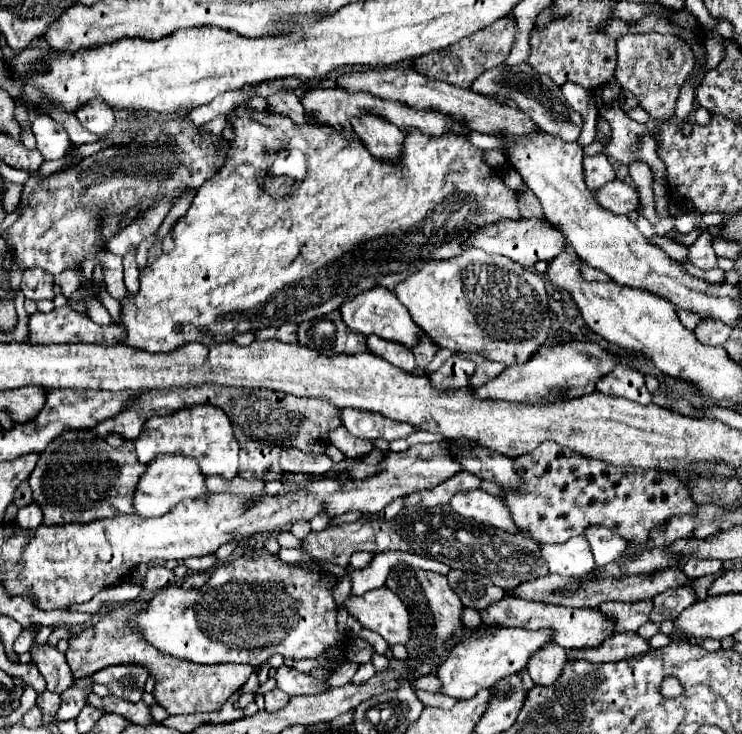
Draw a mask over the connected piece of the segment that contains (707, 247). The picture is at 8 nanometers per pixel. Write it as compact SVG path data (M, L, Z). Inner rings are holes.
M704 231L690 247L688 247L688 261L700 269L714 269L716 267L716 253L712 249L712 235Z

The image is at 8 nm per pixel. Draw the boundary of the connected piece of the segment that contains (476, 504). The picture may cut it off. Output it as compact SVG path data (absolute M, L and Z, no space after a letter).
M480 489L456 493L450 499L450 507L460 517L474 519L482 525L498 527L508 533L518 533L518 529L514 529L514 525L510 525L510 515L506 513L506 509L502 509L502 501L498 501L498 497L488 495Z

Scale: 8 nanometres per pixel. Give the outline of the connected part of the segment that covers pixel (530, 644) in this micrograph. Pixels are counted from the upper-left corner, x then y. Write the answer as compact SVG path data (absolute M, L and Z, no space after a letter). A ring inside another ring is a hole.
M510 627L486 631L484 635L474 637L452 649L450 657L436 669L436 677L440 679L440 693L454 699L470 699L480 689L488 689L490 685L494 685L494 681L500 681L500 677L518 673L522 667L526 667L530 653L536 653L548 641L552 639L550 633L546 631L528 631Z

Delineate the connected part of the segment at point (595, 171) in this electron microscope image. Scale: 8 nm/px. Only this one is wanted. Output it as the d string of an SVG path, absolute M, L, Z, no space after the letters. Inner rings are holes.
M594 155L594 157L584 157L584 181L588 189L600 189L608 181L616 179L616 171L610 165L606 155Z

